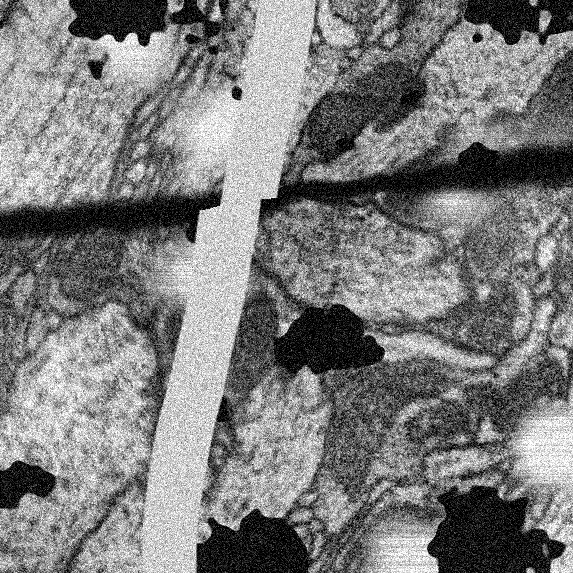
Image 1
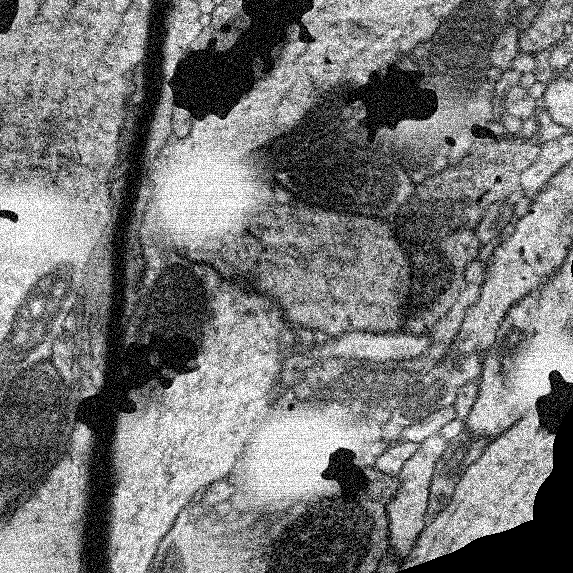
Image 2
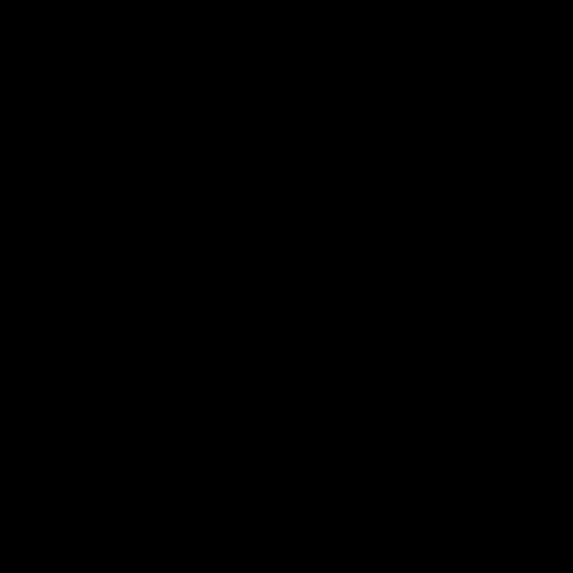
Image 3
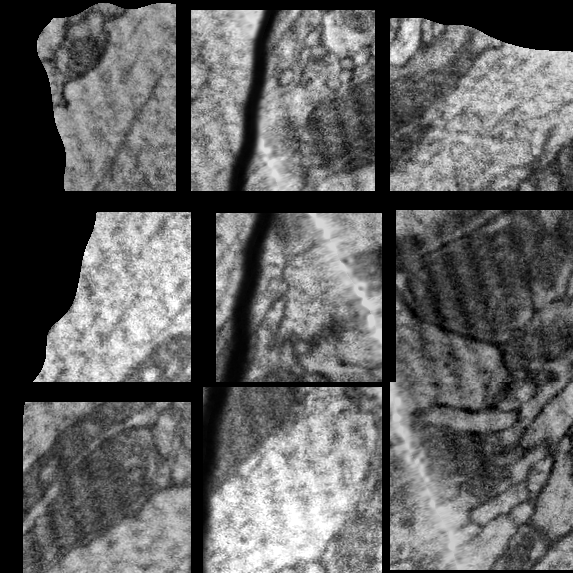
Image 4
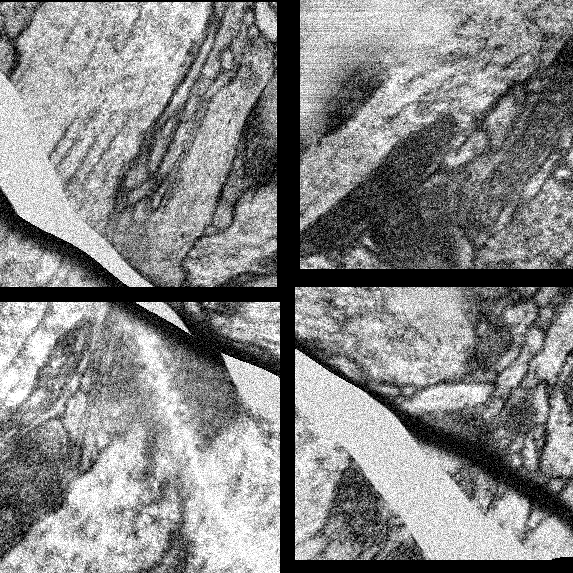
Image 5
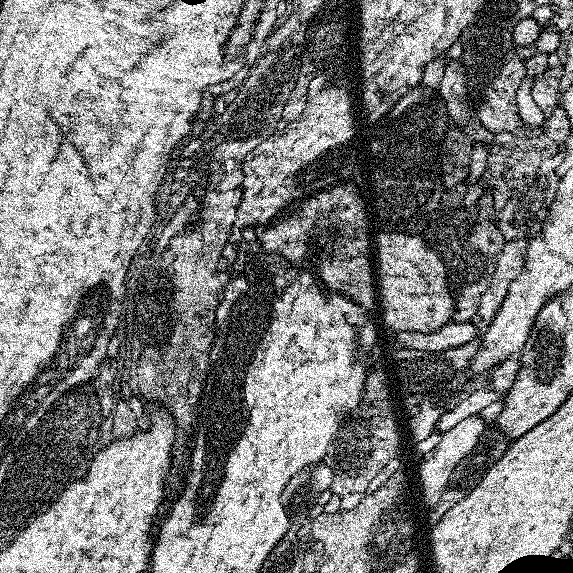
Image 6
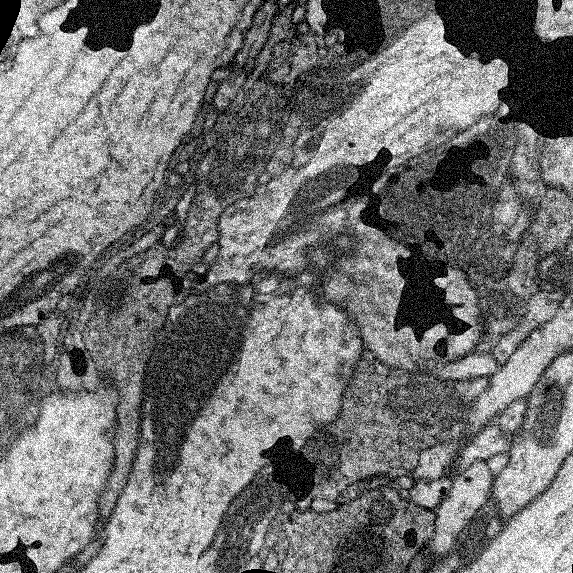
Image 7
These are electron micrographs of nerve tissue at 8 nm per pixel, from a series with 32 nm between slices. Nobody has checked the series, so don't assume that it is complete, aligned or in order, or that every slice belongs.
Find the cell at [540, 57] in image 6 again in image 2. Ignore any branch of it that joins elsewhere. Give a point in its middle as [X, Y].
[510, 80]

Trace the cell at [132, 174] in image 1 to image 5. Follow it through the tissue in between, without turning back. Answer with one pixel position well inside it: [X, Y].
[124, 221]

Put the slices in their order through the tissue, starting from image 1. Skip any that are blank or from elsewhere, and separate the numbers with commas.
1, 5, 2, 4, 6, 7

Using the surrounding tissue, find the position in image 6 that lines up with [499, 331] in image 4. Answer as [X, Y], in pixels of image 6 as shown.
[414, 218]

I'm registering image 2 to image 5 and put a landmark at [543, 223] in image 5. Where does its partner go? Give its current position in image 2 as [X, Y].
[484, 168]

